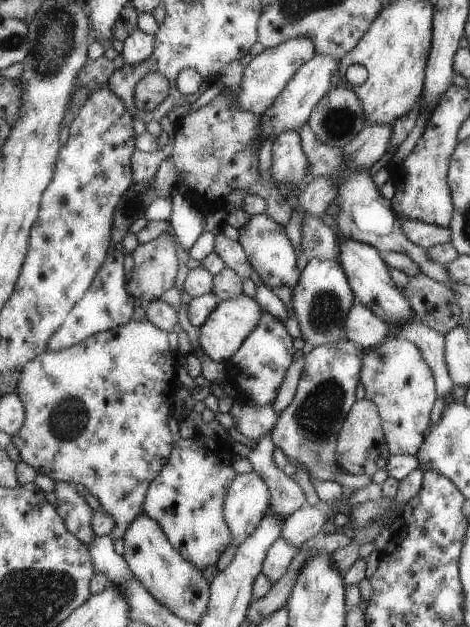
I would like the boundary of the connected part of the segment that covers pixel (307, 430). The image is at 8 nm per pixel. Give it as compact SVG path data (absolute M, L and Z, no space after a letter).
M347 339L312 348L304 355L302 372L292 402L278 414L270 430L270 440L276 450L280 450L286 459L290 458L306 466L316 480L333 482L338 470L342 470L336 464L334 454L336 438L351 407L355 405L354 394L362 366L359 355L365 351Z

